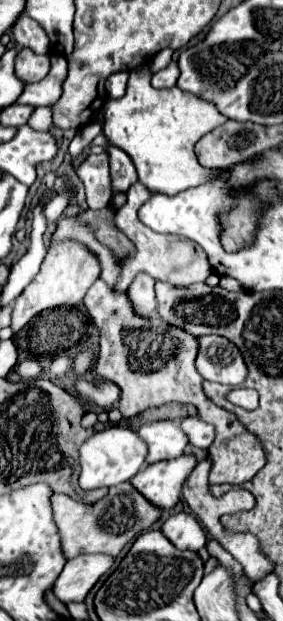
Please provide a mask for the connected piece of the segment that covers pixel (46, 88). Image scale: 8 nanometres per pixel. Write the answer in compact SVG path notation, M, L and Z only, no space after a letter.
M50 53L48 57L52 61L50 73L34 85L26 85L24 95L16 103L38 107L38 105L52 105L60 99L62 81L66 77L66 59L62 55L56 55L56 53Z

